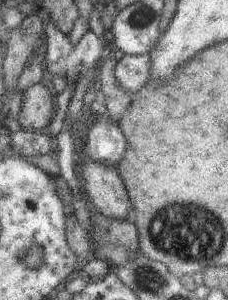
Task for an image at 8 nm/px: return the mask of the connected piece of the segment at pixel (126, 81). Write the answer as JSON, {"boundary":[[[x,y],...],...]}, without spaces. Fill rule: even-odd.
{"boundary":[[[126,55],[115,66],[117,82],[134,97],[150,81],[151,67],[149,55]]]}

